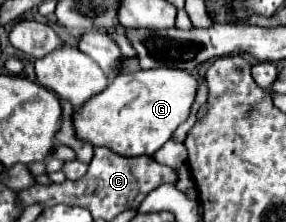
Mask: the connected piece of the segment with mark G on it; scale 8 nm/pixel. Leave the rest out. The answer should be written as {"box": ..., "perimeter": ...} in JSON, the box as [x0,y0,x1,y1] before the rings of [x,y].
{"box":[72,70,196,156],"perimeter":[[[184,70],[120,72],[102,92],[94,94],[72,114],[76,138],[104,146],[120,156],[152,156],[188,118],[196,96],[196,80]]]}

